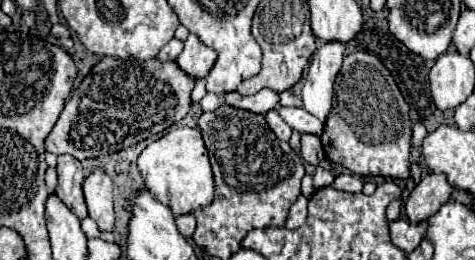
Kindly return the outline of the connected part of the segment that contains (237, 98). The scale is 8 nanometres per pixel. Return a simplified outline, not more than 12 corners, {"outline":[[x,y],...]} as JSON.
{"outline":[[263,88],[251,96],[229,92],[223,100],[253,114],[279,108],[279,94]]}

